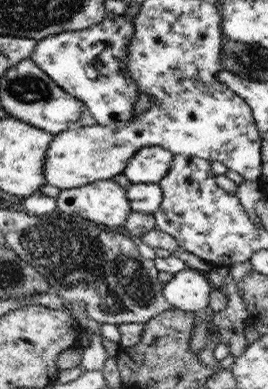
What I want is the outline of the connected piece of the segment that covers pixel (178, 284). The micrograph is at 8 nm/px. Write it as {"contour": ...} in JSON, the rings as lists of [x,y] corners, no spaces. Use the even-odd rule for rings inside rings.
{"contour":[[[187,268],[174,274],[166,283],[164,295],[175,308],[198,313],[198,310],[204,310],[208,306],[210,283],[196,269]]]}

